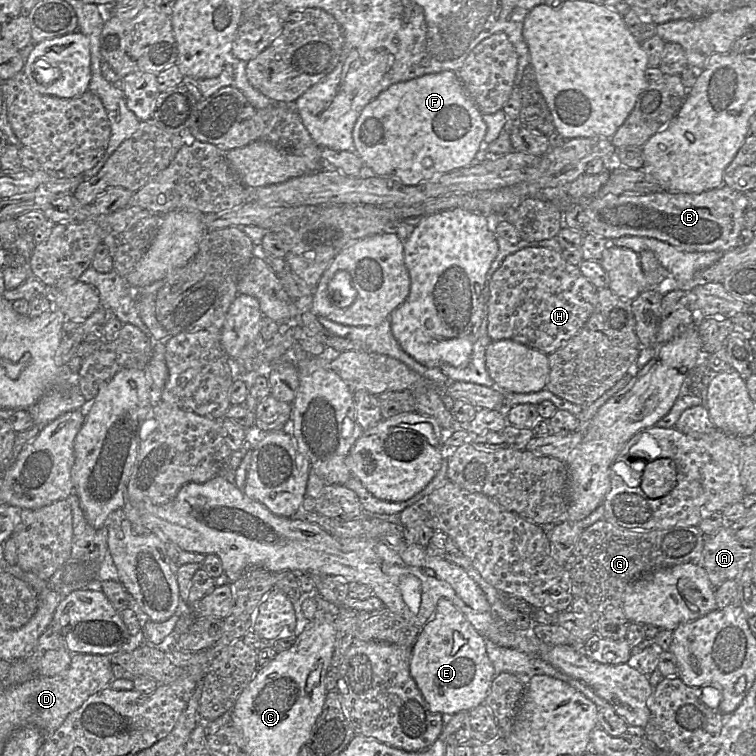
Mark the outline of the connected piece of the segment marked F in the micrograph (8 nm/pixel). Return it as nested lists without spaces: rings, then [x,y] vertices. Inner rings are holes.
[[[457,73],[427,74],[391,85],[363,108],[353,128],[354,151],[374,175],[396,178],[405,185],[418,185],[488,158],[488,151],[483,148],[487,127],[482,115]],[[427,157],[434,161],[431,167],[423,164]]]

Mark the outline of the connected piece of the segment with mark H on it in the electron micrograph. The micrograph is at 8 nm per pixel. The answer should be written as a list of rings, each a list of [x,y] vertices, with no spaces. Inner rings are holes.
[[[525,247],[505,257],[489,280],[487,333],[492,341],[510,339],[535,348],[547,355],[575,336],[596,306],[594,285],[584,277],[579,266],[566,262],[560,253],[545,247]]]

